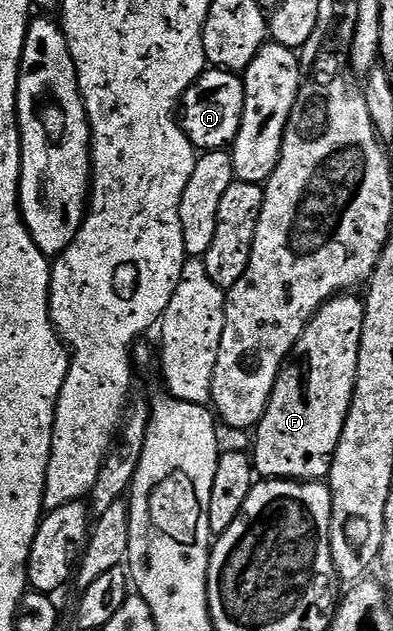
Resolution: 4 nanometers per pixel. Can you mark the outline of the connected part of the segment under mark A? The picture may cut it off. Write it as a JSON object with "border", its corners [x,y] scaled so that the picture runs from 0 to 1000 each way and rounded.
{"border":[[[532,106],[463,149],[463,201],[491,235],[511,242],[578,236],[616,193],[621,128],[603,116]]]}

